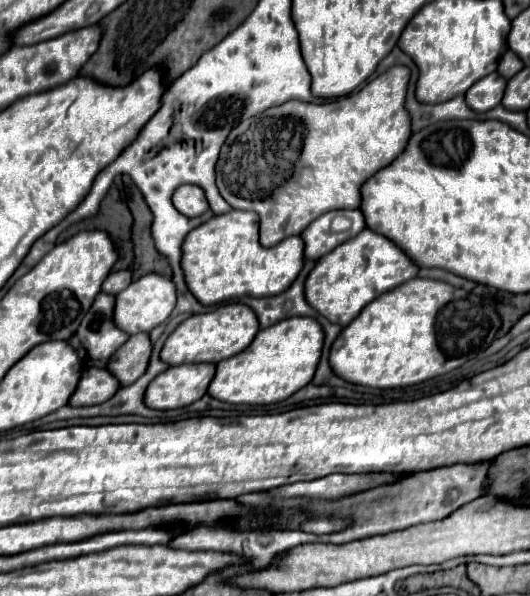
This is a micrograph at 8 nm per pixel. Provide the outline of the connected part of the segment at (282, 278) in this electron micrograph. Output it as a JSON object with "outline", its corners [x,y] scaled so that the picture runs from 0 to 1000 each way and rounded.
{"outline":[[[434,352],[374,379],[343,409],[343,450],[358,490],[374,507],[404,513],[457,497],[521,497],[547,483],[574,450],[574,406],[566,396],[547,396],[517,416],[498,416],[487,403],[491,369],[479,356]]]}

